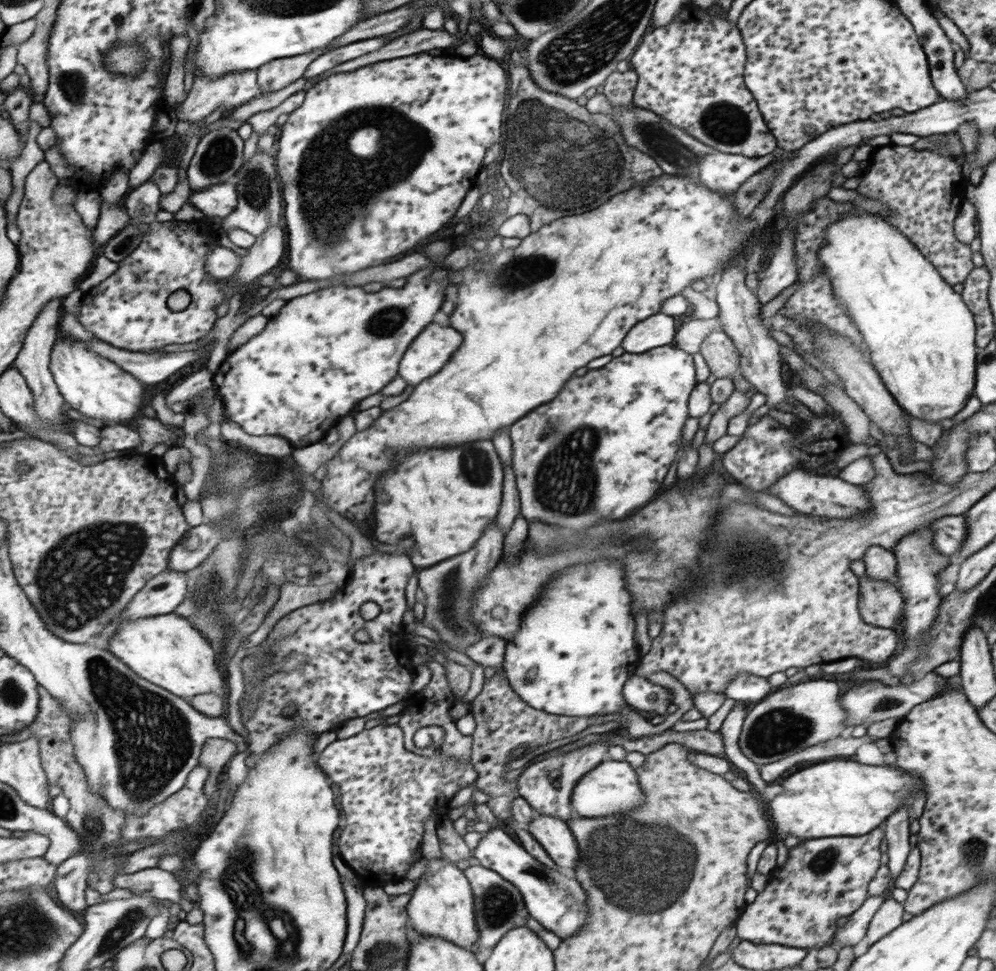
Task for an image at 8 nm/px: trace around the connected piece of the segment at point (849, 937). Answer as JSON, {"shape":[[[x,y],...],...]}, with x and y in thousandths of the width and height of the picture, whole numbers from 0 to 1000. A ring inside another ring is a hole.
{"shape":[[[886,922],[871,923],[864,935],[855,940],[850,945],[849,951],[839,958],[835,972],[838,972],[842,977],[848,976],[848,974],[858,974],[868,964],[869,956],[872,954],[877,940],[888,927]]]}

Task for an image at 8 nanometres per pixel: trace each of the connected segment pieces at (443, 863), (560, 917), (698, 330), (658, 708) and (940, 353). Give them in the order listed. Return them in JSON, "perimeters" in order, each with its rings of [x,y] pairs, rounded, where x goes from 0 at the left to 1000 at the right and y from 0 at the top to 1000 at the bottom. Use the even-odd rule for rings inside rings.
{"perimeters":[[[[427,885],[428,897],[423,901],[411,925],[409,938],[413,956],[420,962],[441,964],[467,978],[473,978],[481,968],[475,942],[475,920],[470,904],[457,890],[445,885]]],[[[497,851],[485,858],[485,862],[474,875],[474,882],[478,890],[499,897],[503,904],[518,912],[525,923],[531,944],[538,947],[546,958],[555,960],[562,967],[581,961],[590,947],[590,920],[578,907],[578,903],[575,904],[571,900],[565,900],[559,895],[547,892]]],[[[719,326],[715,329],[694,329],[687,331],[677,343],[674,356],[687,360],[690,365],[698,365],[702,360],[702,354],[712,342],[723,340],[722,331]]],[[[640,694],[630,697],[626,708],[627,721],[633,729],[669,737],[669,730],[675,720],[672,719],[674,711],[654,703]]],[[[846,220],[842,227],[839,227],[834,232],[830,233],[829,241],[827,250],[824,251],[823,257],[822,257],[822,273],[824,274],[824,277],[827,278],[828,281],[831,282],[831,285],[835,289],[835,298],[838,300],[839,307],[842,308],[842,311],[844,311],[844,314],[846,314],[846,318],[848,318],[848,322],[852,324],[852,329],[856,331],[856,335],[860,337],[860,339],[863,340],[864,345],[866,345],[868,355],[871,356],[870,360],[870,367],[871,367],[871,373],[873,373],[874,377],[880,381],[882,384],[883,390],[887,392],[887,395],[889,396],[889,400],[891,401],[891,404],[898,410],[899,414],[902,416],[903,420],[907,422],[912,428],[919,429],[923,433],[931,433],[933,436],[945,436],[945,433],[951,433],[951,430],[957,430],[967,418],[969,418],[969,414],[973,412],[973,408],[975,408],[975,398],[980,398],[980,395],[977,395],[977,391],[980,391],[980,379],[979,379],[979,372],[981,371],[979,369],[979,348],[980,348],[980,334],[979,334],[979,325],[976,323],[976,320],[974,320],[971,316],[971,313],[967,310],[964,303],[957,301],[955,298],[956,294],[954,291],[950,291],[948,287],[945,285],[945,282],[943,279],[924,261],[924,257],[915,249],[915,247],[912,247],[909,245],[908,242],[905,242],[903,238],[899,237],[899,233],[896,233],[895,230],[889,229],[889,225],[883,225],[883,222],[877,222],[877,220]]]]}

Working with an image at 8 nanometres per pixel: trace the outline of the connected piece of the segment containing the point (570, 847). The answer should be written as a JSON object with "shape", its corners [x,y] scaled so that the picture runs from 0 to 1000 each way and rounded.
{"shape":[[[538,837],[529,855],[546,872],[547,878],[558,892],[577,894],[582,888],[582,872],[570,848],[555,840]]]}

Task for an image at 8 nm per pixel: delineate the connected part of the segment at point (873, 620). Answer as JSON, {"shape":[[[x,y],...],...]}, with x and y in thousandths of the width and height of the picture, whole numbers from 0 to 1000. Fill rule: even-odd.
{"shape":[[[864,593],[862,628],[868,642],[902,651],[905,626],[904,610],[892,597]]]}

